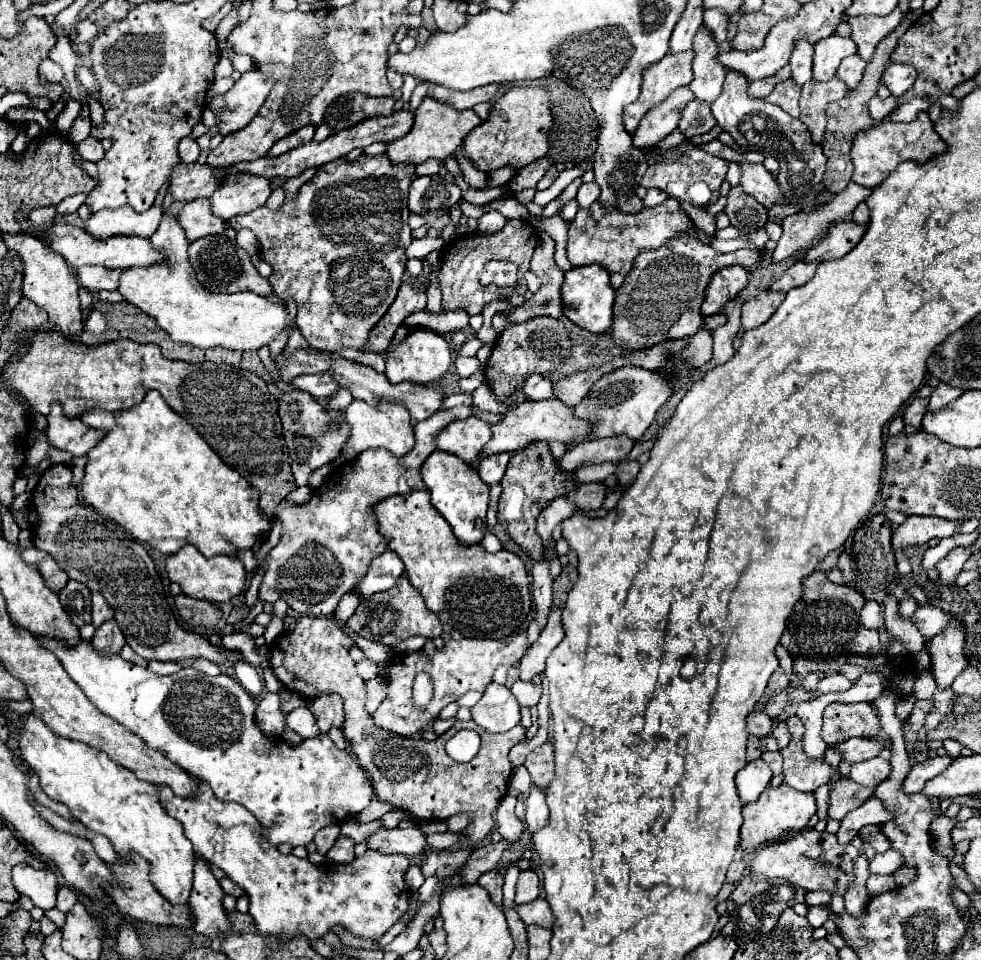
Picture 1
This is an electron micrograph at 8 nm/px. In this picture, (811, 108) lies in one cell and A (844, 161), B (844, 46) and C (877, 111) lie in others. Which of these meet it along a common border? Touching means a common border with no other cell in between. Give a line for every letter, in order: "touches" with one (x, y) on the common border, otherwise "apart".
A: touches (826, 114)
B: touches (824, 80)
C: apart

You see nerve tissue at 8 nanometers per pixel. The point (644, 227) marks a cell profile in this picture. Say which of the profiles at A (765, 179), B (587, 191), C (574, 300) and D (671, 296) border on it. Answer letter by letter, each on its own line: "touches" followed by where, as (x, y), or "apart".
A: apart
B: touches (590, 205)
C: touches (594, 263)
D: touches (664, 244)

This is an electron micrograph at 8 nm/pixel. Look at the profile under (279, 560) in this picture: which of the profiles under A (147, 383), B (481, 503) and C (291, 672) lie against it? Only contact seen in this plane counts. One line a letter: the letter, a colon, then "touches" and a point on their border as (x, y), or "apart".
A: touches (276, 507)
B: touches (420, 470)
C: touches (315, 615)

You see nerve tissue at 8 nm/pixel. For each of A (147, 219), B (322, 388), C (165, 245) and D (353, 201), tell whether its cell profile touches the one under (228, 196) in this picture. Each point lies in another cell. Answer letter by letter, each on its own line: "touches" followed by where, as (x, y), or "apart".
A: apart
B: apart
C: apart
D: touches (246, 212)

